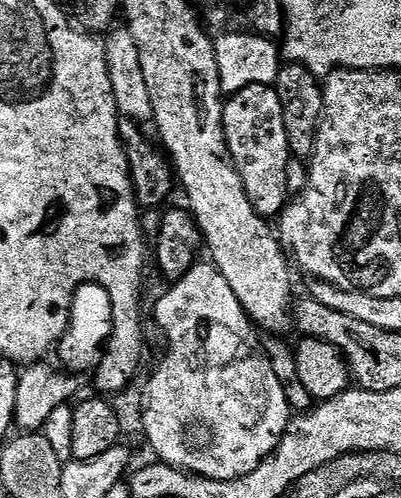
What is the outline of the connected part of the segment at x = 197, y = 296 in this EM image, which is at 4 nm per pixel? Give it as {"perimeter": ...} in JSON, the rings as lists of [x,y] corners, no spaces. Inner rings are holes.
{"perimeter":[[[200,261],[185,273],[185,277],[174,280],[171,288],[159,299],[155,307],[155,319],[167,338],[167,356],[159,363],[151,384],[147,387],[147,408],[143,411],[143,431],[151,442],[151,447],[156,451],[158,458],[169,466],[182,468],[184,471],[211,479],[231,479],[245,477],[262,464],[263,459],[269,457],[278,448],[278,443],[286,433],[287,424],[293,418],[289,401],[285,397],[285,389],[281,389],[281,381],[277,381],[277,373],[273,373],[273,365],[263,351],[261,335],[253,326],[251,319],[245,313],[241,301],[237,301],[237,293],[229,289],[229,281],[221,277],[221,273],[210,261]]]}

